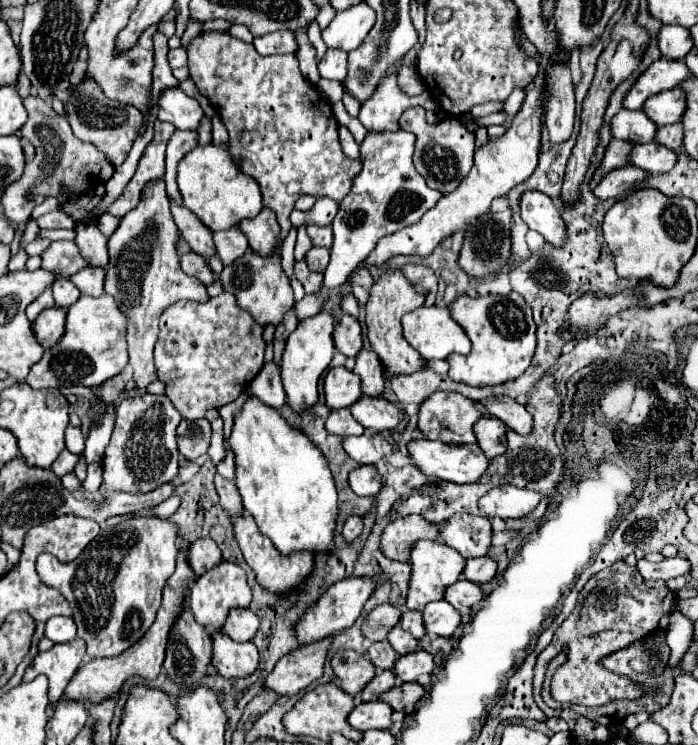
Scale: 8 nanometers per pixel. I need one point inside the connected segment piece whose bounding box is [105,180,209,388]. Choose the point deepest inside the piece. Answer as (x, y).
(143, 275)

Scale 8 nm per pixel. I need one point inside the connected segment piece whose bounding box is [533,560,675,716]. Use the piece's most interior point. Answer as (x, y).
(616, 607)

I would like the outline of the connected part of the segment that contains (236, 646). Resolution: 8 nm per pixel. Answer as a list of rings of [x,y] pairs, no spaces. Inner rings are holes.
[[[221,630],[213,632],[213,656],[211,664],[221,676],[241,678],[249,676],[257,668],[257,648],[253,642],[233,642]]]

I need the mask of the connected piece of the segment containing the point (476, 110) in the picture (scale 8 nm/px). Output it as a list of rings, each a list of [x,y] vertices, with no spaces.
[[[485,102],[485,104],[479,104],[479,106],[473,106],[469,110],[471,116],[475,118],[481,118],[481,116],[487,116],[487,114],[493,114],[493,112],[499,112],[501,110],[501,104],[493,104],[493,102]]]

